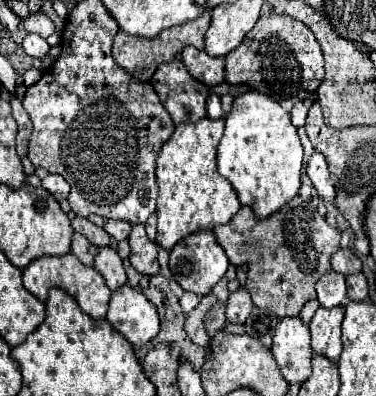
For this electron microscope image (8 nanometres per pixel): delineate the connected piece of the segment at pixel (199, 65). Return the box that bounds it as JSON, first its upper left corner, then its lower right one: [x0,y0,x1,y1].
[182,46,224,86]

